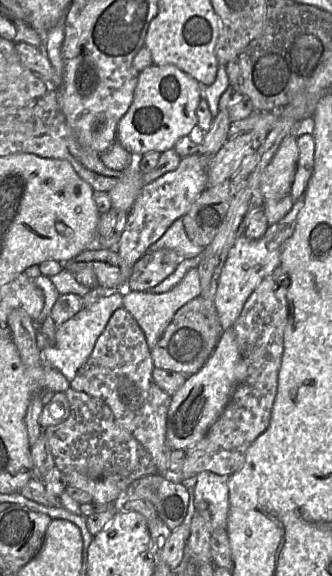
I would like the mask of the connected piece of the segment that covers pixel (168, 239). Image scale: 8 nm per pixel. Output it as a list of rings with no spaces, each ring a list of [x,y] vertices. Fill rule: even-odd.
[[[177,219],[167,229],[163,236],[150,245],[146,253],[156,252],[162,249],[173,250],[184,258],[194,258],[200,255],[205,247],[196,245],[188,238],[182,219]]]

